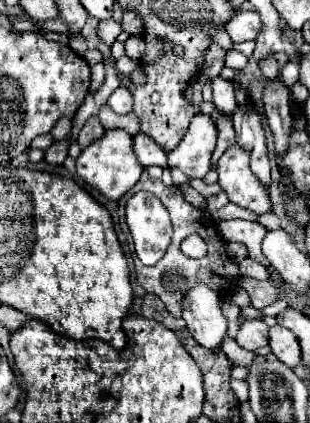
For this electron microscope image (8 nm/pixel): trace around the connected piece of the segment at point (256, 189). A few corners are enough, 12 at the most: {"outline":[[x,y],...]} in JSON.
{"outline":[[234,144],[218,160],[230,202],[272,214],[270,188]]}

